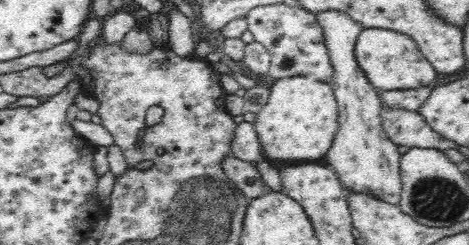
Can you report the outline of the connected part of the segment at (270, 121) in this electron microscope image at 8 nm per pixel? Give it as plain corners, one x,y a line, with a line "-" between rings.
304,75
276,79
268,103
258,111
254,131
268,161
313,161
326,153
337,130
337,104
331,85

